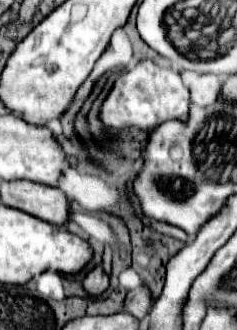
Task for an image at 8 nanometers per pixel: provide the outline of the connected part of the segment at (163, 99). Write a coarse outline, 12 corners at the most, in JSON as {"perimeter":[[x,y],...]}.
{"perimeter":[[143,59],[117,77],[99,119],[153,131],[189,119],[175,69]]}

